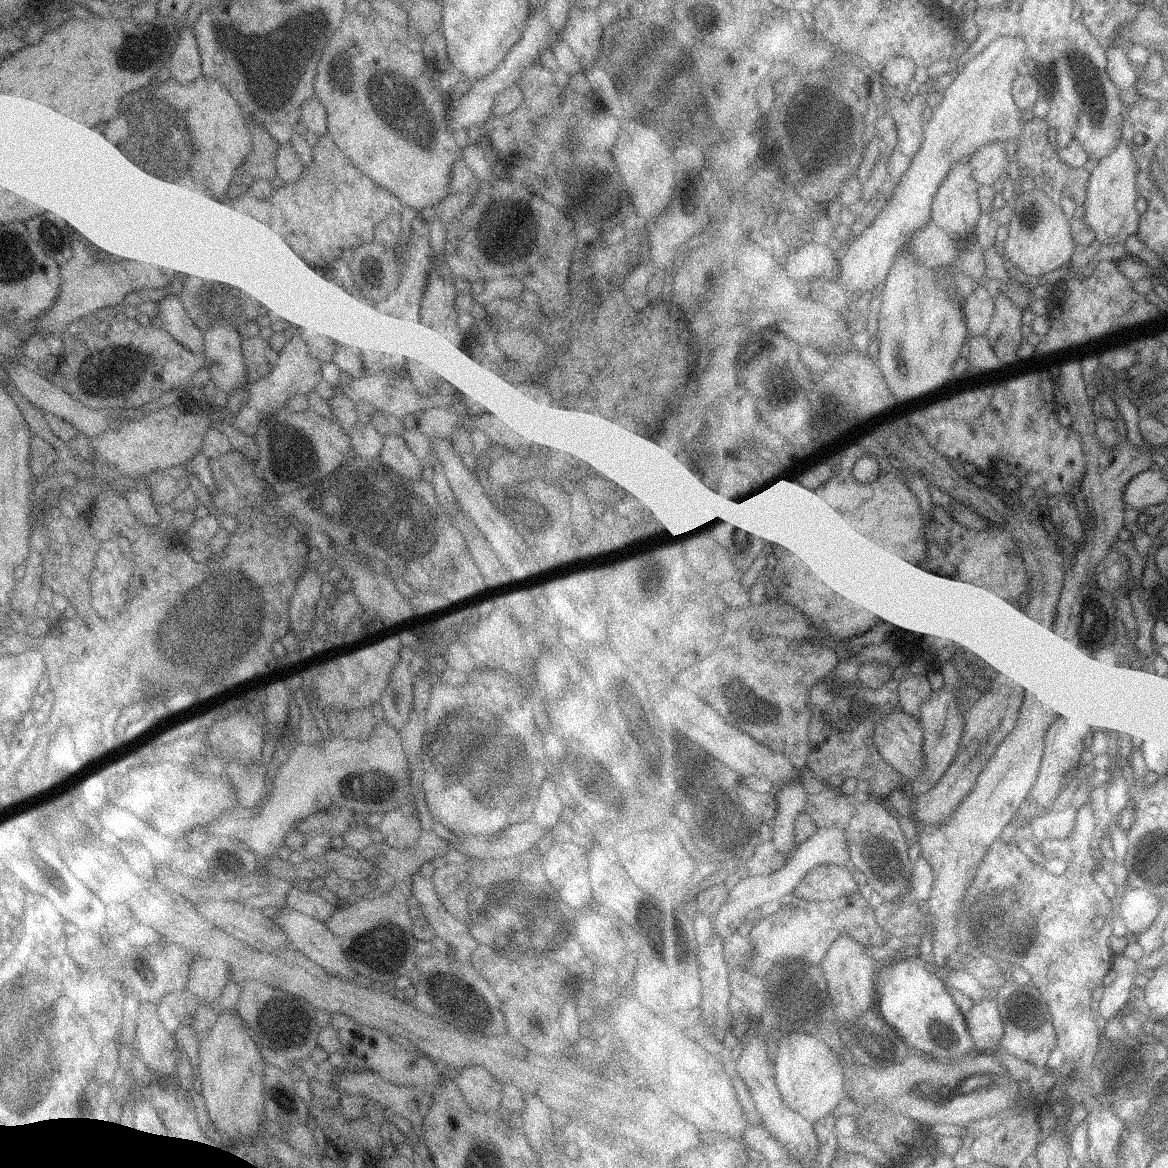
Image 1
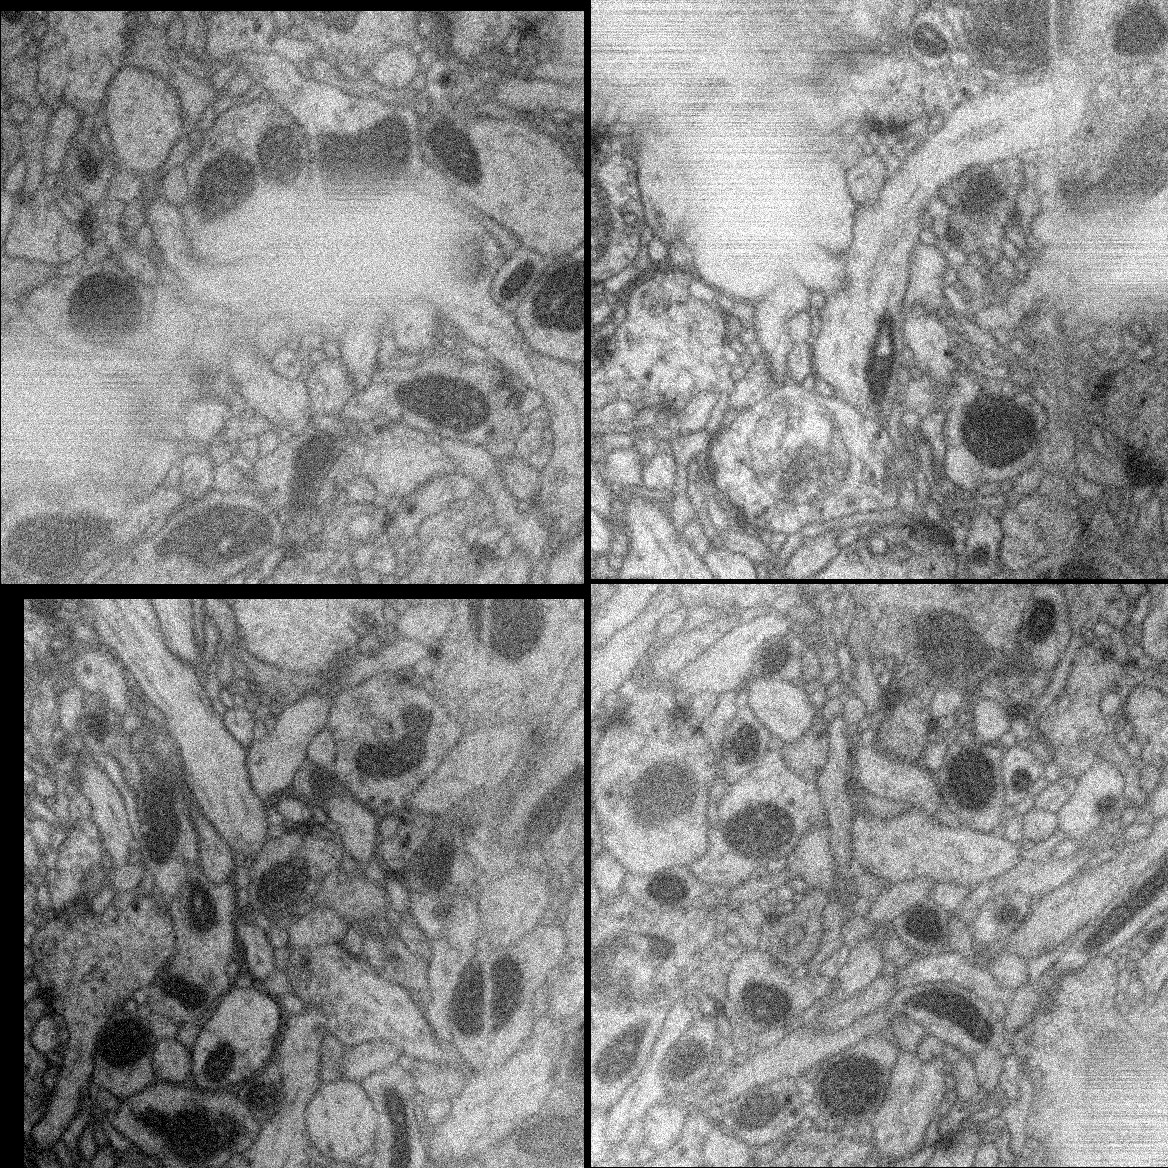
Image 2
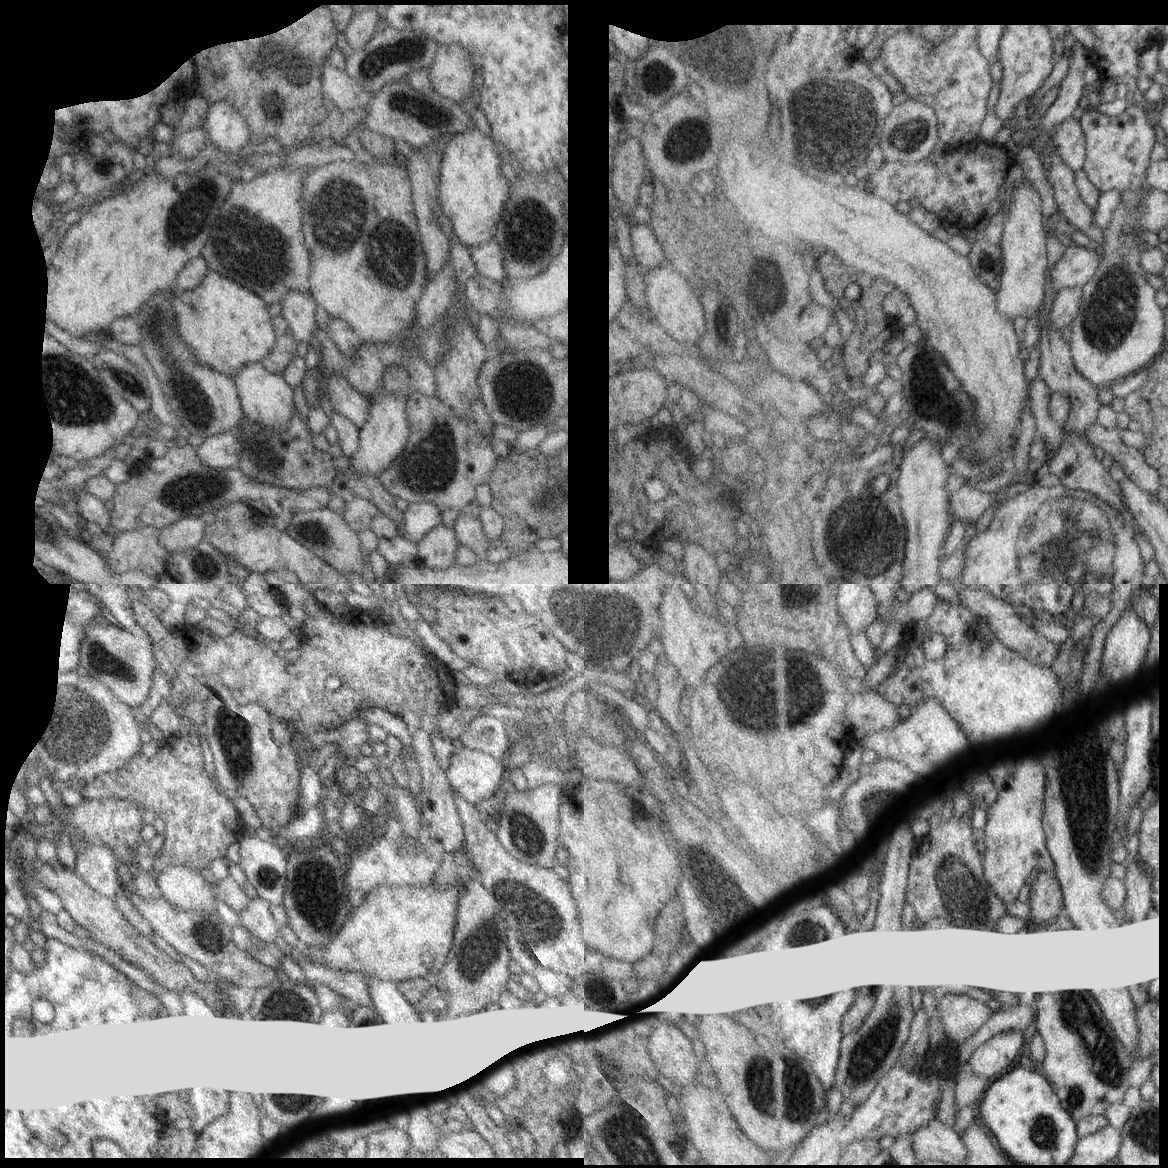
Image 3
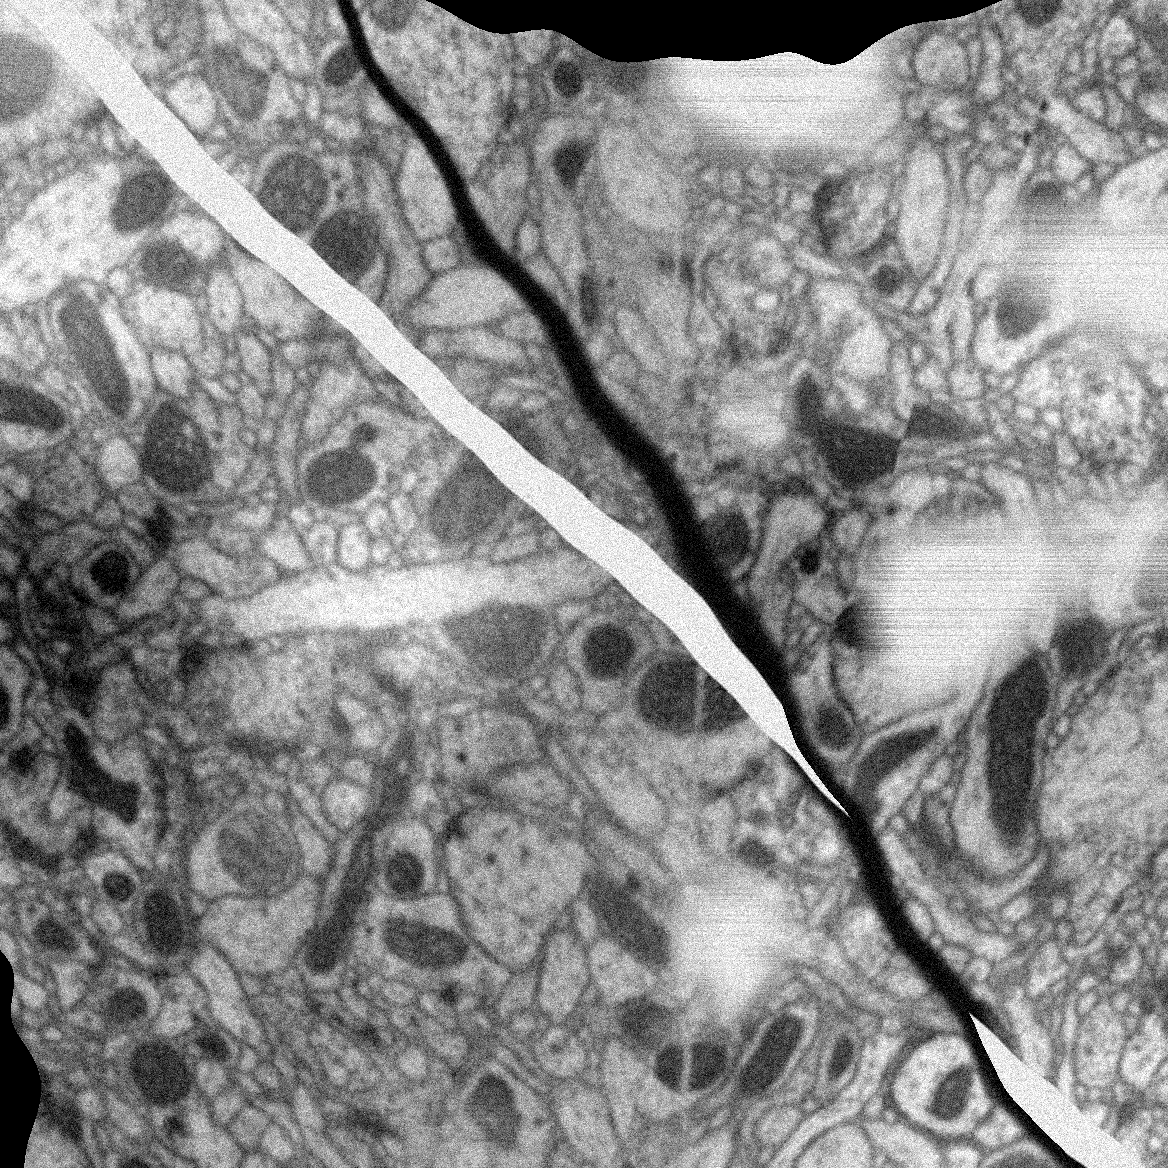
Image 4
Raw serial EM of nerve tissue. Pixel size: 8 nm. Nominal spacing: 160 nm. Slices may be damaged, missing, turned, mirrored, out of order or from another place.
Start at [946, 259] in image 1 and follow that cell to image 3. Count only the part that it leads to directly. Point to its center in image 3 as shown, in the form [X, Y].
[1066, 306]

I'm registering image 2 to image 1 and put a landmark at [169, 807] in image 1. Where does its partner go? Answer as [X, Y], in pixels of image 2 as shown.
[969, 872]

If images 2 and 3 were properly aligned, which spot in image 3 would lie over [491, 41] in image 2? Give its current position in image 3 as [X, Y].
[134, 124]

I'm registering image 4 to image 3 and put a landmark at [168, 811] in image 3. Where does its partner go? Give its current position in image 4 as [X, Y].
[18, 824]

